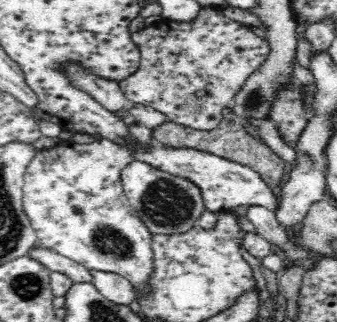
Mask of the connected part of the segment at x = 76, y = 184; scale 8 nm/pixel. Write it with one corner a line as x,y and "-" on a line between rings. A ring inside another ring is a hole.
134,104
134,107
121,113
121,119
132,138
126,145
108,138
98,138
91,143
78,144
71,141
57,146
38,150
24,173
23,208
37,235
39,247
54,250
56,253
81,263
89,270
112,272
130,281
136,297
147,296
147,281
154,268
152,237
147,225
126,197
121,183
123,169
134,160
135,145
147,148
154,139
154,128
166,123
167,117
149,106

